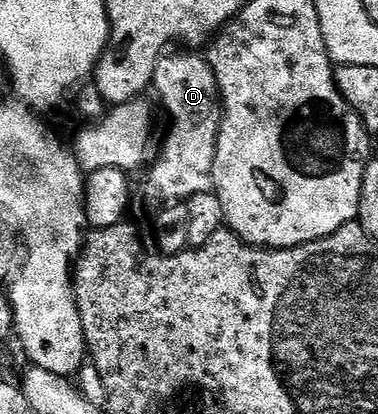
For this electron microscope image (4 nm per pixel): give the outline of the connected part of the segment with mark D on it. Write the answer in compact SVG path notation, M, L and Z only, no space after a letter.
M196 51L165 52L156 65L152 85L172 122L156 166L148 173L148 197L162 203L188 203L199 193L213 192L212 172L220 130L222 102L218 79L207 56Z

